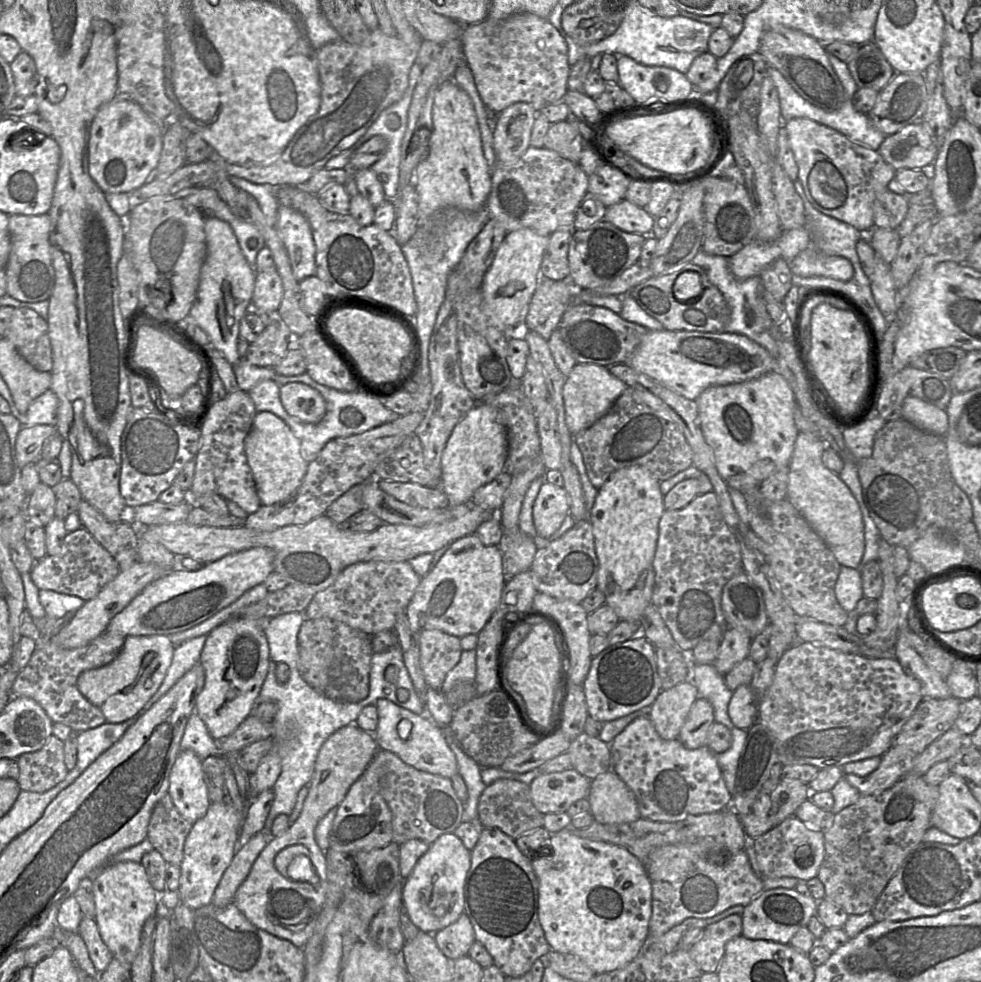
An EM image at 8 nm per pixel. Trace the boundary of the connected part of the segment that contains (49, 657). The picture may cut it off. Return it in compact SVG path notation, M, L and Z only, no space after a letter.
M102 633L86 646L63 649L50 639L42 639L28 664L18 673L12 686L12 697L28 697L36 701L53 723L68 725L74 733L98 727L106 722L102 711L82 695L77 686L78 677L85 671L112 662L120 653L126 637Z

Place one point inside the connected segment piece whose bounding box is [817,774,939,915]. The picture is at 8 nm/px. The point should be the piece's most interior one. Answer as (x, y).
(869, 840)

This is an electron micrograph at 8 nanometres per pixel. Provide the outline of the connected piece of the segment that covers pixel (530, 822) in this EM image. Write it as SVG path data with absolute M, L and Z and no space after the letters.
M500 778L483 790L478 802L477 822L482 828L498 828L514 840L521 835L543 827L544 814L534 806L530 786L524 782Z

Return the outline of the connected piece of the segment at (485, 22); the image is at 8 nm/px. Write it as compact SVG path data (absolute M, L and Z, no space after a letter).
M530 12L516 13L505 19L486 17L480 22L462 25L463 60L469 67L477 92L488 110L499 113L517 102L530 104L535 111L563 101L568 91L570 71L567 44L558 30L548 21Z

